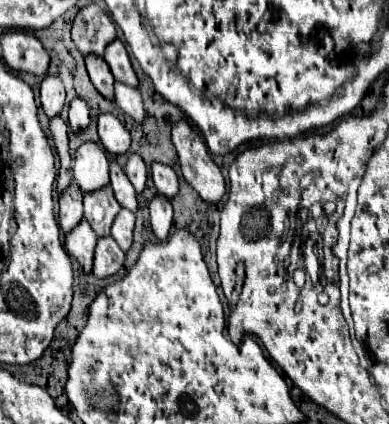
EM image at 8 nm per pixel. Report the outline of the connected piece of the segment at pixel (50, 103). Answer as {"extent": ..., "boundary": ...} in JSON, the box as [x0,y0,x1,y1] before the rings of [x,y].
{"extent":[40,75,66,119],"boundary":[[[46,75],[46,79],[42,81],[42,87],[40,87],[40,101],[42,101],[42,109],[44,113],[52,119],[56,117],[62,107],[64,107],[64,97],[66,97],[66,91],[64,91],[64,85],[58,77],[52,77],[52,75]]]}

